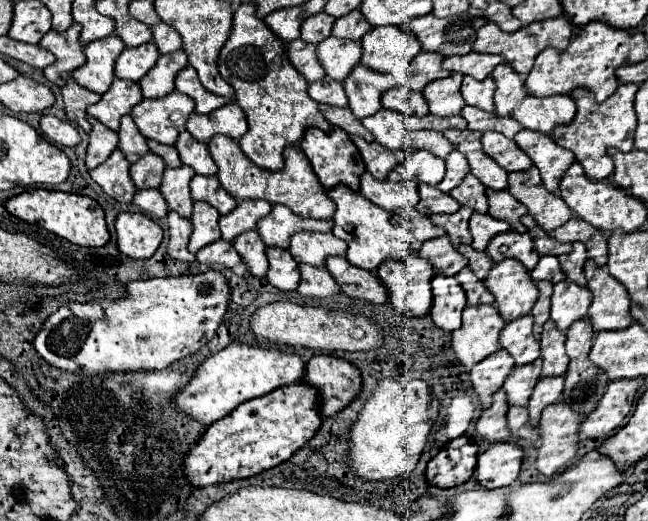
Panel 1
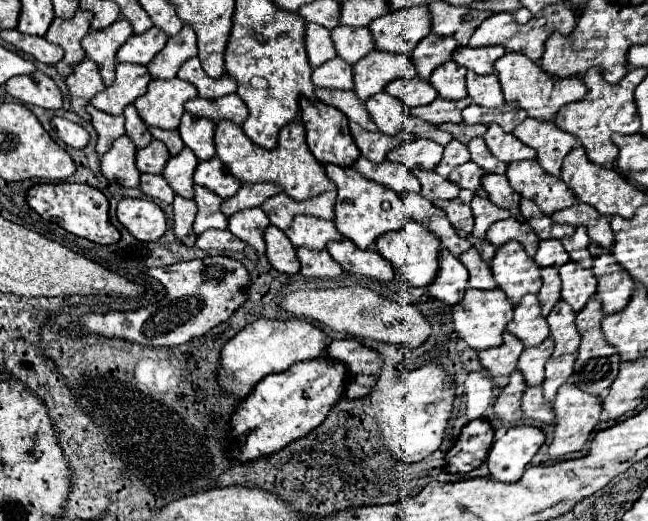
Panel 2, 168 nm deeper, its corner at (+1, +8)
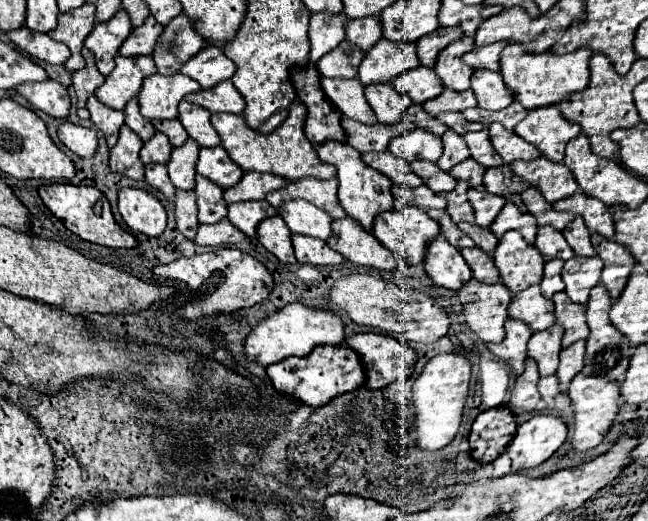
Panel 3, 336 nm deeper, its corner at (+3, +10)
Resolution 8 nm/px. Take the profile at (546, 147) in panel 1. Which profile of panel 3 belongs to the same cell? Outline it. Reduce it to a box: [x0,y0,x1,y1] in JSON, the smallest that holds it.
[515,106,581,162]

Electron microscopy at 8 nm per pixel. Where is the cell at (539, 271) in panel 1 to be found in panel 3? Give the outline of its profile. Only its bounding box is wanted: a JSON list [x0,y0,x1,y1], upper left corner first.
[535,228,573,260]

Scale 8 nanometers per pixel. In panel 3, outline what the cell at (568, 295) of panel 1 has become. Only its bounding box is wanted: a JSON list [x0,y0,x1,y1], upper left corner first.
[561,256,603,304]

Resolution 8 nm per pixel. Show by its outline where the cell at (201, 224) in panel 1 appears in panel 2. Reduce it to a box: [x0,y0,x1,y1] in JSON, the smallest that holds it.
[193,186,227,236]

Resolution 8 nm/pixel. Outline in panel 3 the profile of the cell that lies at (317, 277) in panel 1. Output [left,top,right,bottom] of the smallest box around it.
[293,236,343,266]

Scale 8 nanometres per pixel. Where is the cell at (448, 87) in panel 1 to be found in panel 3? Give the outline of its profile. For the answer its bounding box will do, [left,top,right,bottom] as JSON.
[435,38,473,92]

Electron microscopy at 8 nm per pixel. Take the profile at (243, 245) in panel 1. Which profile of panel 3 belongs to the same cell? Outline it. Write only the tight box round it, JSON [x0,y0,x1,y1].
[229,202,277,238]

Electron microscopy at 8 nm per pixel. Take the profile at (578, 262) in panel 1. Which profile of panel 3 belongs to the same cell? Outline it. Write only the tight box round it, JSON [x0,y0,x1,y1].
[563,216,595,256]

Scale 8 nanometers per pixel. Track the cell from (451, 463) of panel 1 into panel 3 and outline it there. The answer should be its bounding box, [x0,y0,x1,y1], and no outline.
[469,408,515,464]

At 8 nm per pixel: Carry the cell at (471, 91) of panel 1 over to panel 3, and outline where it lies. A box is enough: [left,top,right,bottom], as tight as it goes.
[471,70,513,110]

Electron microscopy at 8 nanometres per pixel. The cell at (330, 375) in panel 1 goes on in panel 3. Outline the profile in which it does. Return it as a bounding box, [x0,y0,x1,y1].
[345,332,417,388]

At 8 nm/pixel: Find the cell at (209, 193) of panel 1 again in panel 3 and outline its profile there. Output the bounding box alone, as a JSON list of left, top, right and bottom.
[197,146,243,190]

